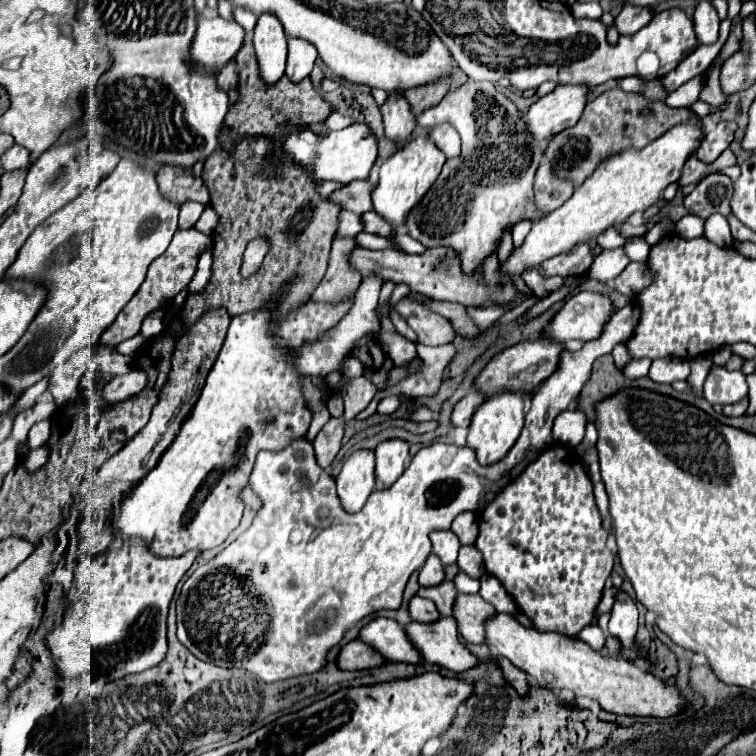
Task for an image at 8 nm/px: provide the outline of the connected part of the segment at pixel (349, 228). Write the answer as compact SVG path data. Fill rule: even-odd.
M340 211L338 215L338 231L336 231L336 237L354 237L356 233L360 233L360 219L356 213L348 213L348 211Z

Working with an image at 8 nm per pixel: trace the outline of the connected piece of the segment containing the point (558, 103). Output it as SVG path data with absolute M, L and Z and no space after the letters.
M558 85L552 93L540 97L528 111L522 111L528 135L542 141L576 125L586 105L586 93L586 85Z

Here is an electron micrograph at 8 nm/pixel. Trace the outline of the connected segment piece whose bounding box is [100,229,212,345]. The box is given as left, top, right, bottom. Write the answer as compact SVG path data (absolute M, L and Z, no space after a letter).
M186 229L186 231L176 231L174 233L174 239L172 243L168 245L168 249L156 257L152 261L152 265L148 267L148 275L144 279L144 283L140 285L140 289L136 291L136 295L128 301L128 305L120 311L120 317L116 317L116 321L102 333L100 337L100 343L104 345L118 345L130 337L134 337L138 331L140 331L140 325L142 325L142 319L154 311L156 307L160 307L162 301L166 299L174 299L188 283L190 279L194 277L196 273L196 263L198 263L198 257L200 253L210 245L210 237L200 233L198 229Z

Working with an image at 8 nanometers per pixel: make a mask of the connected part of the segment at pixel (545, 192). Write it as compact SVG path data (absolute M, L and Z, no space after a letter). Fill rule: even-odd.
M542 163L534 177L534 207L538 213L550 213L558 205L562 205L570 195L574 187L570 187L566 181L560 181L552 177L552 169L548 163Z

